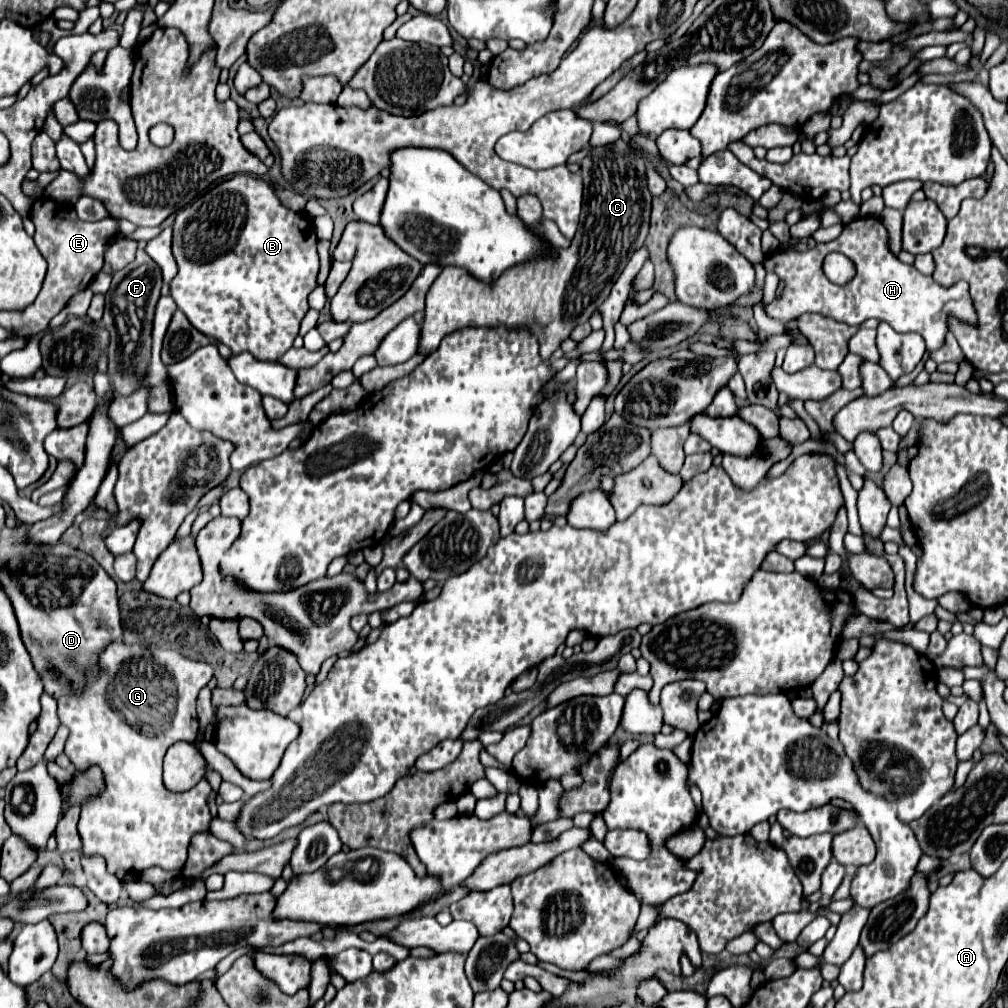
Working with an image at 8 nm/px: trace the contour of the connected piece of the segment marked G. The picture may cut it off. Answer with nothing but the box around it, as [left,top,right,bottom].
[58,641,214,875]

